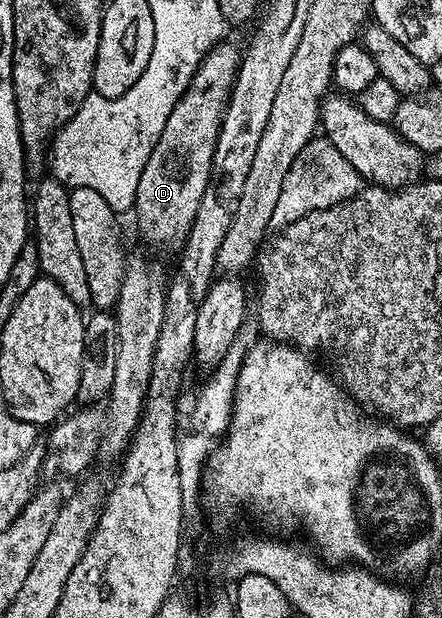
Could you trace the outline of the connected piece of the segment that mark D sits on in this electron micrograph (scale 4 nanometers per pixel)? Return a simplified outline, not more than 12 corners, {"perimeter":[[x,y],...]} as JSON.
{"perimeter":[[219,42],[156,140],[133,213],[181,247],[204,200],[242,62]]}

